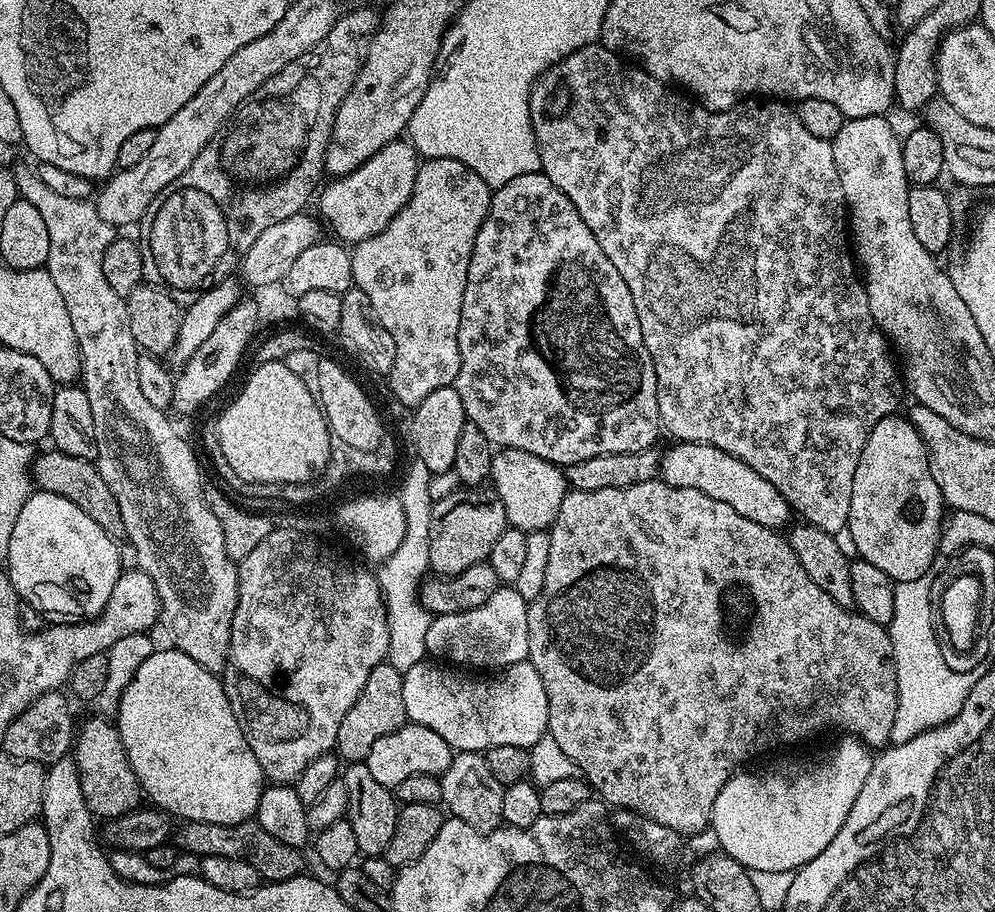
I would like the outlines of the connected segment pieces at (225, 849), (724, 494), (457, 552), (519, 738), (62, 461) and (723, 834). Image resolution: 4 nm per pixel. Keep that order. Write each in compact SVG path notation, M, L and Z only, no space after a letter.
M255 819L243 820L241 824L219 824L218 822L181 823L175 829L174 840L183 851L201 858L217 856L218 858L238 858L242 862L250 862L254 870L258 870L261 881L275 882L289 880L301 875L304 868L304 852L294 846L286 846L286 842L278 842Z
M686 440L673 445L673 448L665 447L660 458L658 476L664 483L679 488L702 490L702 494L710 494L710 498L726 502L726 506L738 510L742 518L758 522L758 526L780 530L789 523L790 506L786 498L778 490L778 486L770 486L770 482L766 482L766 478L762 478L758 470L750 470L746 462L742 462L726 450L718 450L713 444L699 444Z
M461 486L446 498L436 500L432 506L432 517L429 519L428 546L429 569L437 577L457 576L462 570L470 570L470 566L487 561L490 550L494 550L494 542L509 527L506 510L495 490L488 486Z
M424 659L403 672L402 702L404 715L411 723L434 730L434 734L439 734L456 752L484 754L488 748L496 746L518 746L530 750L534 742L538 742L538 738L542 738L548 731L546 686L542 686L542 678L538 678L538 670L534 670L530 662L512 664L499 674L492 675L469 674L467 671Z
M49 450L49 452L42 453L41 456L39 453L33 459L31 473L32 483L39 491L62 494L62 498L70 498L70 502L74 502L74 506L78 506L78 510L90 514L90 518L94 518L94 522L98 522L98 526L102 526L102 530L106 530L108 536L113 538L124 536L124 523L122 514L118 510L118 502L114 498L114 494L110 494L110 486L106 486L102 474L96 469L93 461Z
M844 738L844 741L825 760L816 760L813 764L784 764L781 768L768 768L765 772L748 772L749 770L737 772L726 782L726 786L722 786L722 790L718 790L718 798L714 798L710 832L716 835L716 840L720 843L717 844L719 851L725 852L730 858L737 860L742 867L748 869L751 873L795 873L797 868L801 868L806 862L818 858L818 854L822 854L822 850L826 850L826 846L830 846L830 842L834 842L834 834L838 834L838 830L842 830L842 822L846 822L846 814L850 814L850 806L854 806L854 801L858 798L858 794L862 791L862 786L866 783L866 778L870 775L873 759L873 753L864 741L855 738Z

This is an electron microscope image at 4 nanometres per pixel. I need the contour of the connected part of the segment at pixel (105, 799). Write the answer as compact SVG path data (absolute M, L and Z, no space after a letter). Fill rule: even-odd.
M92 714L81 728L79 725L74 740L74 759L78 766L78 782L82 782L82 798L86 798L86 806L93 817L100 819L101 816L104 822L115 820L141 803L140 783L130 766L119 727L111 719Z

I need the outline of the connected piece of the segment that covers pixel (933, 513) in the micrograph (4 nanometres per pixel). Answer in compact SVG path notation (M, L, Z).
M893 414L882 418L870 430L864 452L858 458L858 470L854 470L854 486L850 494L850 514L846 536L856 547L855 555L861 560L878 566L896 584L914 582L930 570L937 552L940 537L946 523L944 495L934 482L934 474L928 465L928 451L924 448L918 430L908 421L907 415Z

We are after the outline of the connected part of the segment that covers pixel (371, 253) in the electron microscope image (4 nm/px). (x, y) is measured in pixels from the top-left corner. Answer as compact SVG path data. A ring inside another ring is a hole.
M454 158L425 159L417 170L409 200L394 214L393 220L380 233L351 249L352 283L370 298L377 322L394 338L396 357L386 380L397 402L405 404L408 410L415 409L426 394L453 387L458 378L462 294L466 294L466 274L470 270L470 254L474 254L474 238L478 238L478 230L488 217L493 191L470 166Z

